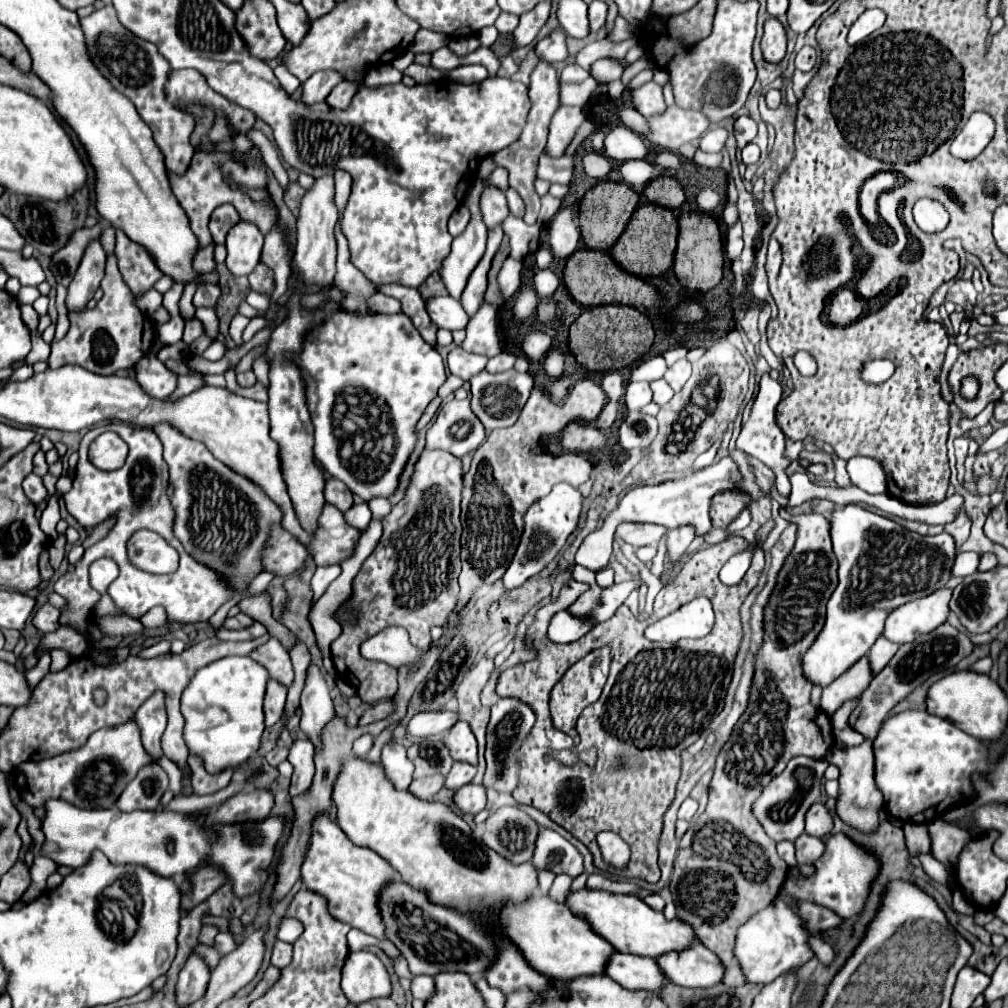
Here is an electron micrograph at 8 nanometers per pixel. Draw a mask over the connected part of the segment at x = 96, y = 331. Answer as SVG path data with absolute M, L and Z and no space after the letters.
M115 254L107 256L105 278L101 280L103 298L93 310L69 312L69 332L65 338L51 346L47 360L49 368L61 368L63 364L77 364L93 374L115 374L117 370L131 368L149 352L155 340L155 324L133 304L133 294L125 284L117 268Z

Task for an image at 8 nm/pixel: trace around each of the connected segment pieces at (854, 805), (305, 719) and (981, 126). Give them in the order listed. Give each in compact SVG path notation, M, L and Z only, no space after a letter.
M865 740L859 746L853 748L837 748L831 746L825 754L825 760L829 764L835 764L841 772L839 776L839 798L837 798L837 814L839 818L849 824L851 828L859 830L859 832L875 832L879 828L879 812L883 810L883 800L881 800L881 792L877 792L875 780L873 780L873 748L871 748L871 740Z
M309 664L305 688L301 692L301 704L299 704L303 716L301 716L301 730L309 736L309 740L319 746L321 730L331 720L335 708L329 696L329 688L325 684L325 678L319 670L319 666Z
M983 112L971 114L967 126L956 132L951 144L951 154L964 161L977 158L991 142L993 132L995 132L995 124L991 116Z

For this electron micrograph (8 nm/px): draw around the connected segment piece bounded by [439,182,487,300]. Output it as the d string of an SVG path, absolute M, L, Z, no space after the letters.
M473 184L467 192L467 208L473 214L471 224L465 228L465 232L457 238L453 238L453 246L449 256L443 260L443 266L439 270L439 276L455 300L461 298L461 292L467 284L469 274L481 260L485 252L485 240L487 240L487 226L481 220L481 212L477 212L477 196L481 196L481 184Z

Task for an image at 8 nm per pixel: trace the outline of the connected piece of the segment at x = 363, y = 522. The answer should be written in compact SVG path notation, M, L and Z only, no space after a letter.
M365 502L355 504L355 506L351 506L351 508L345 512L345 522L347 522L349 526L357 528L357 530L367 528L369 520L371 520L371 510L369 510L369 506L367 506Z

